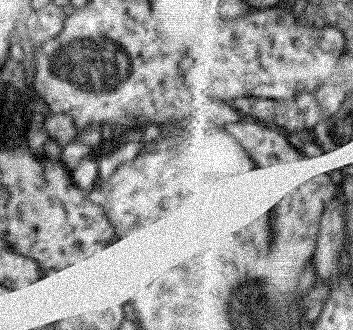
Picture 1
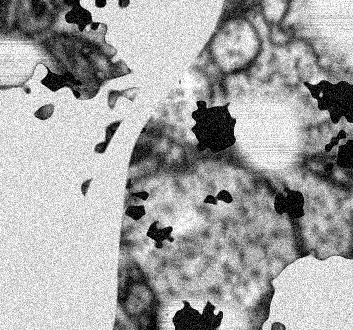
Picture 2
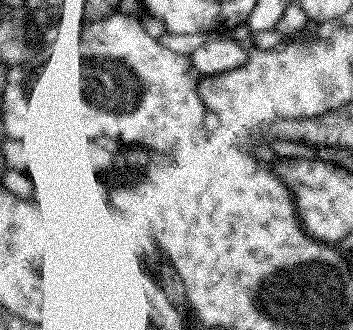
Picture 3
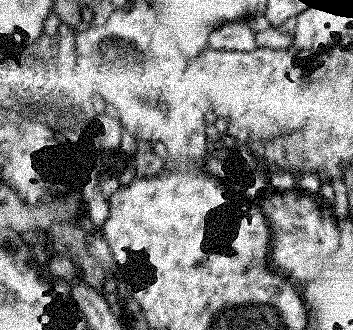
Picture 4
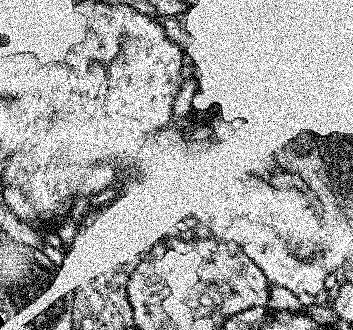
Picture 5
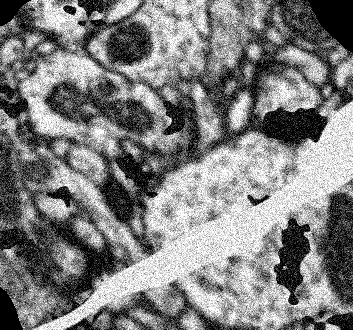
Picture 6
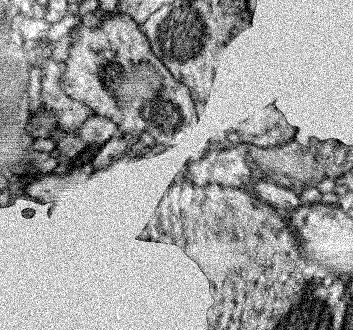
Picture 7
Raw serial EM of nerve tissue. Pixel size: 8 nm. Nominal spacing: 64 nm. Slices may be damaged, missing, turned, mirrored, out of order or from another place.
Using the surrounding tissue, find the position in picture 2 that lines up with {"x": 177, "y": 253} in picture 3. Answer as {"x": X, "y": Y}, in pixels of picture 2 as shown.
{"x": 145, "y": 261}

